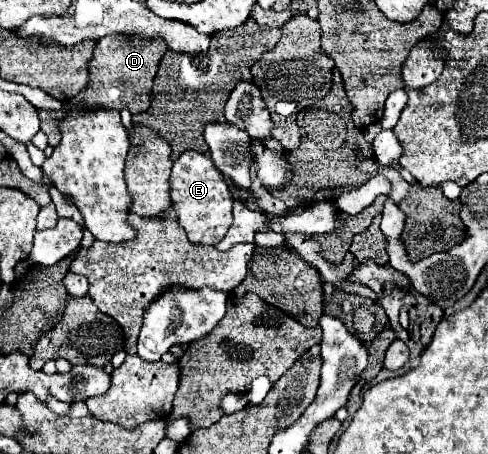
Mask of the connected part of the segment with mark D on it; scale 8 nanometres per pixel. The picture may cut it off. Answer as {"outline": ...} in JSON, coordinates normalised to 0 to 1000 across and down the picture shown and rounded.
{"outline":[[[232,75],[199,88],[195,119],[182,137],[182,185],[141,225],[154,233],[174,225],[186,238],[223,238],[223,242],[260,238],[268,251],[297,247],[309,233],[314,172],[338,115],[342,97],[334,84],[293,84],[293,79],[260,84],[252,75]]]}

